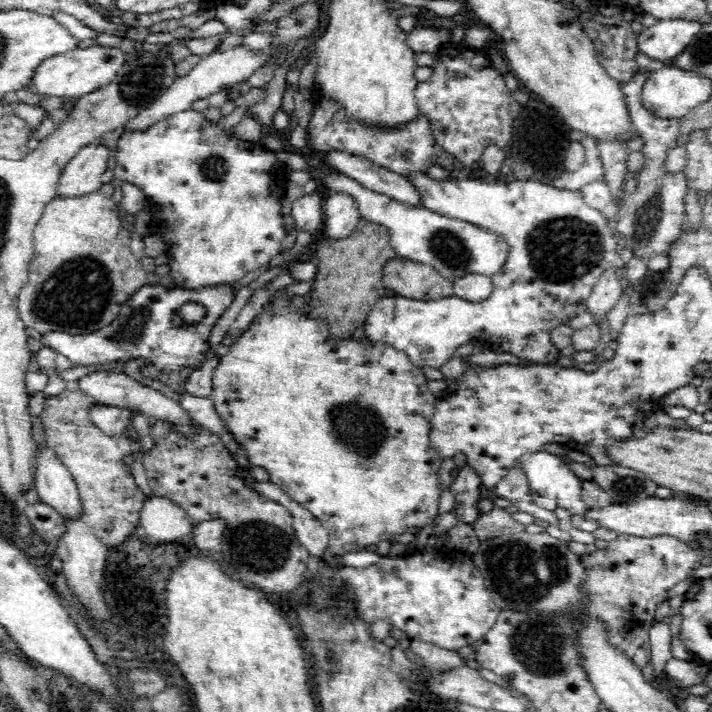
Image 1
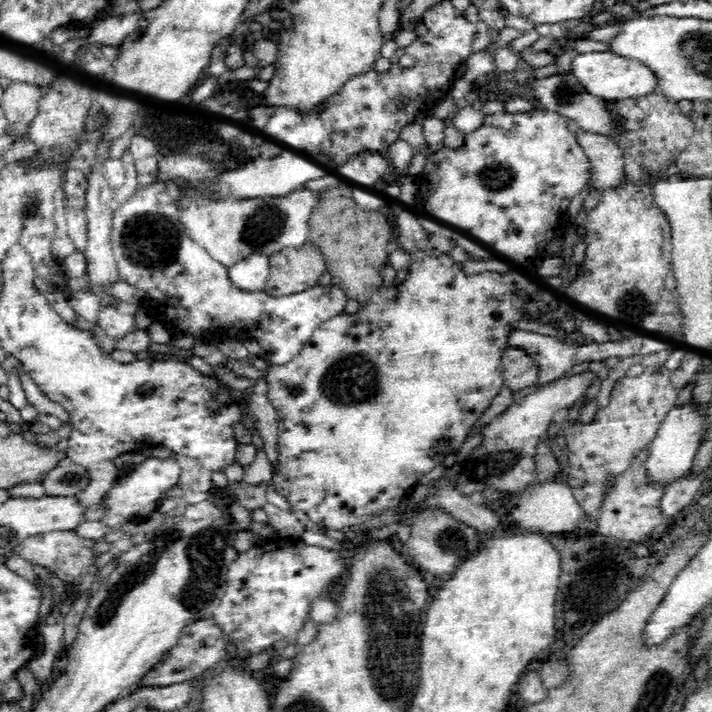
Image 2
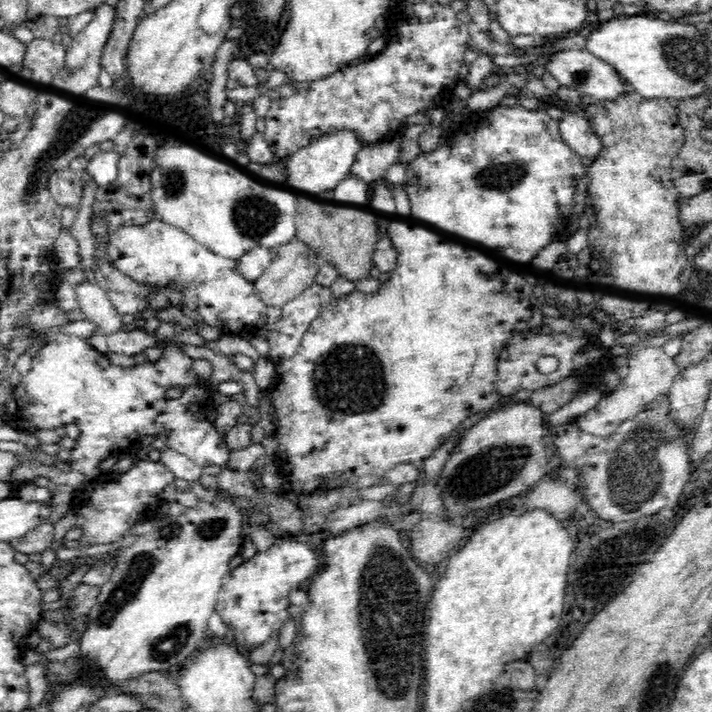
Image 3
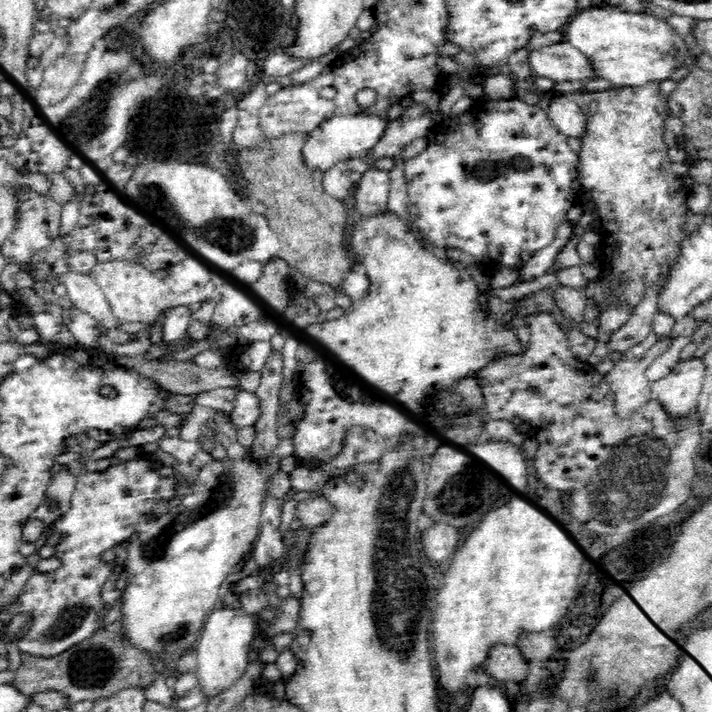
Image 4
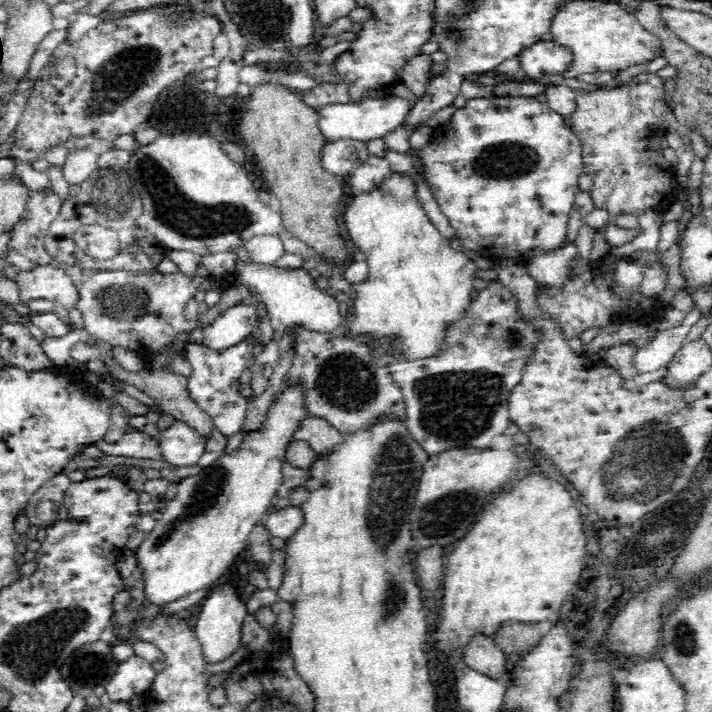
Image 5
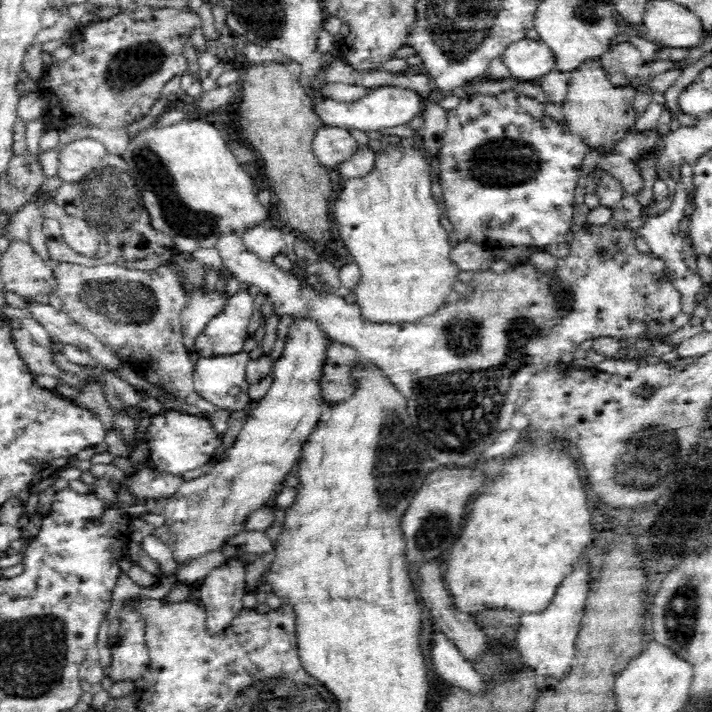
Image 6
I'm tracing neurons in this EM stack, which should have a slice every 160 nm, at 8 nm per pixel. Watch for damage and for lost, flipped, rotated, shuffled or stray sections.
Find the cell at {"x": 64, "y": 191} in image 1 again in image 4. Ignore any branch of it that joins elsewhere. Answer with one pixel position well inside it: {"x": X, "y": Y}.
{"x": 566, "y": 116}

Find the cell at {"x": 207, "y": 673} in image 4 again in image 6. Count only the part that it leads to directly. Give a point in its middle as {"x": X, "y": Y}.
{"x": 222, "y": 591}

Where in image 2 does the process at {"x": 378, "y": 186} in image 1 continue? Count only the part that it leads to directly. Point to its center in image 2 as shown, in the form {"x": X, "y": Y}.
{"x": 365, "y": 170}

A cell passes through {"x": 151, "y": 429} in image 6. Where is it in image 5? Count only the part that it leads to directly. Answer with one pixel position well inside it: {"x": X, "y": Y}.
{"x": 179, "y": 445}

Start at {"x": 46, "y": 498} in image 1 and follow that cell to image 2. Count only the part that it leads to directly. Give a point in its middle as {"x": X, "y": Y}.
{"x": 672, "y": 450}

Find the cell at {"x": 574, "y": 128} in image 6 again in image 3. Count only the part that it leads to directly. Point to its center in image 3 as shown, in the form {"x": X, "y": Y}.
{"x": 640, "y": 261}

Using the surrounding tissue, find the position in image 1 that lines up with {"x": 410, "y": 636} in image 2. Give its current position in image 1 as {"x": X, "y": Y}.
{"x": 303, "y": 641}

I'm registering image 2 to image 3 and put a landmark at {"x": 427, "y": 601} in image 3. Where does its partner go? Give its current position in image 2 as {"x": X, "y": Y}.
{"x": 427, "y": 602}

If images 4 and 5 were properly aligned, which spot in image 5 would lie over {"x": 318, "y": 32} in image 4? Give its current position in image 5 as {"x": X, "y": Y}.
{"x": 324, "y": 25}

